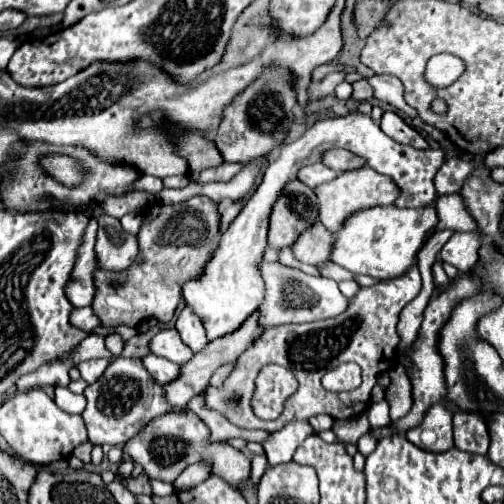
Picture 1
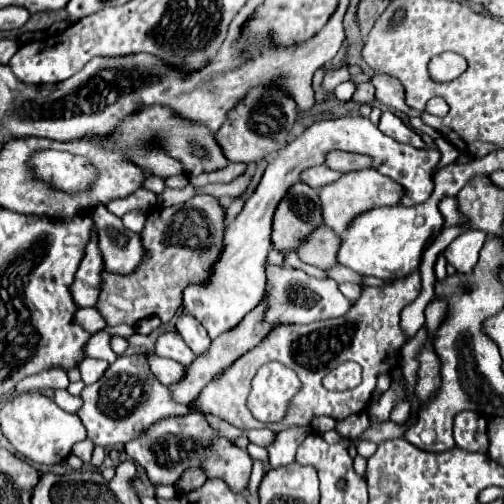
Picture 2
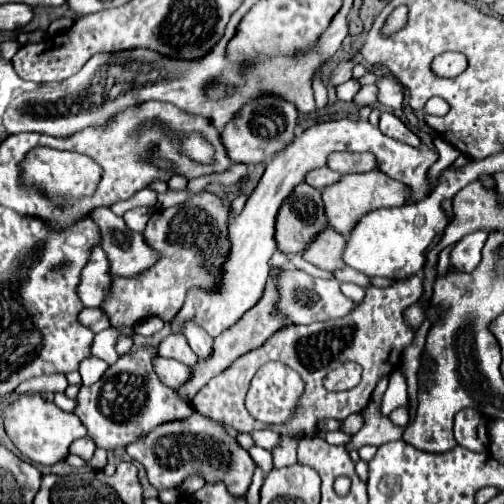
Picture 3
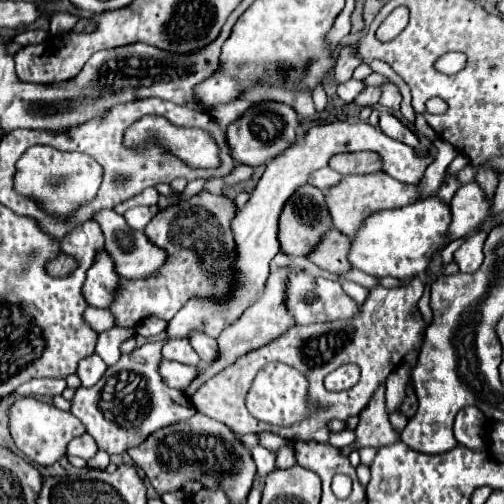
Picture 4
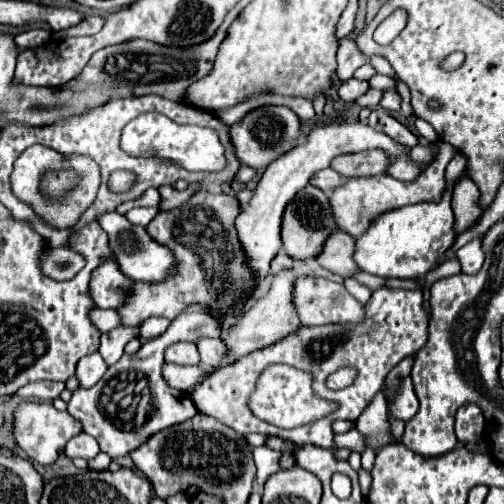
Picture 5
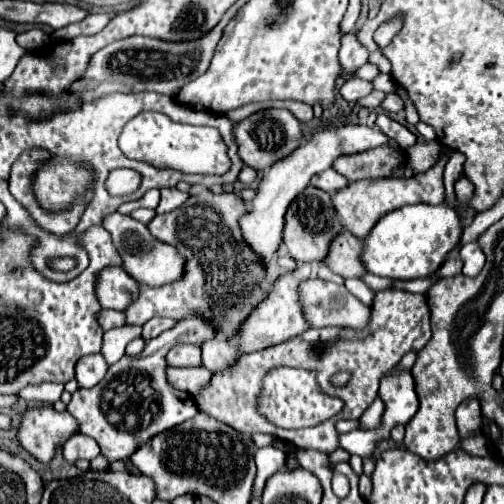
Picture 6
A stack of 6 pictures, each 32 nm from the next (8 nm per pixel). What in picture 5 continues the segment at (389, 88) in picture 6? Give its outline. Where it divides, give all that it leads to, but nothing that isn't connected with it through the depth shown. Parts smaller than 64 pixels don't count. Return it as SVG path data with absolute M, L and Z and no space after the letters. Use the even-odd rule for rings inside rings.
M378 73L372 76L369 79L368 83L372 88L376 88L381 91L396 87L394 80L392 80L390 77L386 75L382 75Z

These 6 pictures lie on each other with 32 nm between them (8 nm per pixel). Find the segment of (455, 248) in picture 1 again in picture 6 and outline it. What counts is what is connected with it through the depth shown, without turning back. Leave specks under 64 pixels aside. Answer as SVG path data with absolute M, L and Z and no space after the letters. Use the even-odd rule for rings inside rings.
M474 240L470 244L464 244L460 248L460 258L464 262L464 268L462 268L462 274L466 276L476 276L480 272L480 268L484 266L484 252L480 248L480 244Z

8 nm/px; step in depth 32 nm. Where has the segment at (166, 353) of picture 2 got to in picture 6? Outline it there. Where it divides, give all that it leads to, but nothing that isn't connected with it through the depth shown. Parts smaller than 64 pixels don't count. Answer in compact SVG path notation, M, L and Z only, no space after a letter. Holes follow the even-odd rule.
M176 344L170 348L166 362L170 366L200 366L200 348L194 344Z

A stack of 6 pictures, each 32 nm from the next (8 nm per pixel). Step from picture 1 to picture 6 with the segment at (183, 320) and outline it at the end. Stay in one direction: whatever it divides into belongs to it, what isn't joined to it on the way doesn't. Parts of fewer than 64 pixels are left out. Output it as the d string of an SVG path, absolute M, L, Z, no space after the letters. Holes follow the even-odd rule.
M224 336L202 342L200 350L202 350L202 364L214 374L228 368L228 364L236 364L238 360L236 348L232 348Z

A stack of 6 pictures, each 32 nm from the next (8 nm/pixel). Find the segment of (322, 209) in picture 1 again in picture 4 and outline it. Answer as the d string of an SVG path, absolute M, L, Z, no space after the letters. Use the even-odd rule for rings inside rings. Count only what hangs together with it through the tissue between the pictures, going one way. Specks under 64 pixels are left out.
M440 138L434 140L434 146L436 146L436 160L434 160L432 166L428 166L420 186L402 184L402 182L390 178L386 172L374 172L374 174L364 174L364 176L360 176L360 174L344 176L340 180L340 184L332 186L324 194L324 200L326 200L326 206L328 206L330 218L334 222L334 228L340 230L346 236L352 236L356 232L356 226L360 226L362 220L366 216L370 216L372 212L378 212L378 210L384 210L384 208L400 208L400 206L406 206L406 204L412 204L416 200L432 196L432 192L436 192L436 188L442 184L442 178L446 174L448 164L458 156L458 150L452 144L448 144Z

